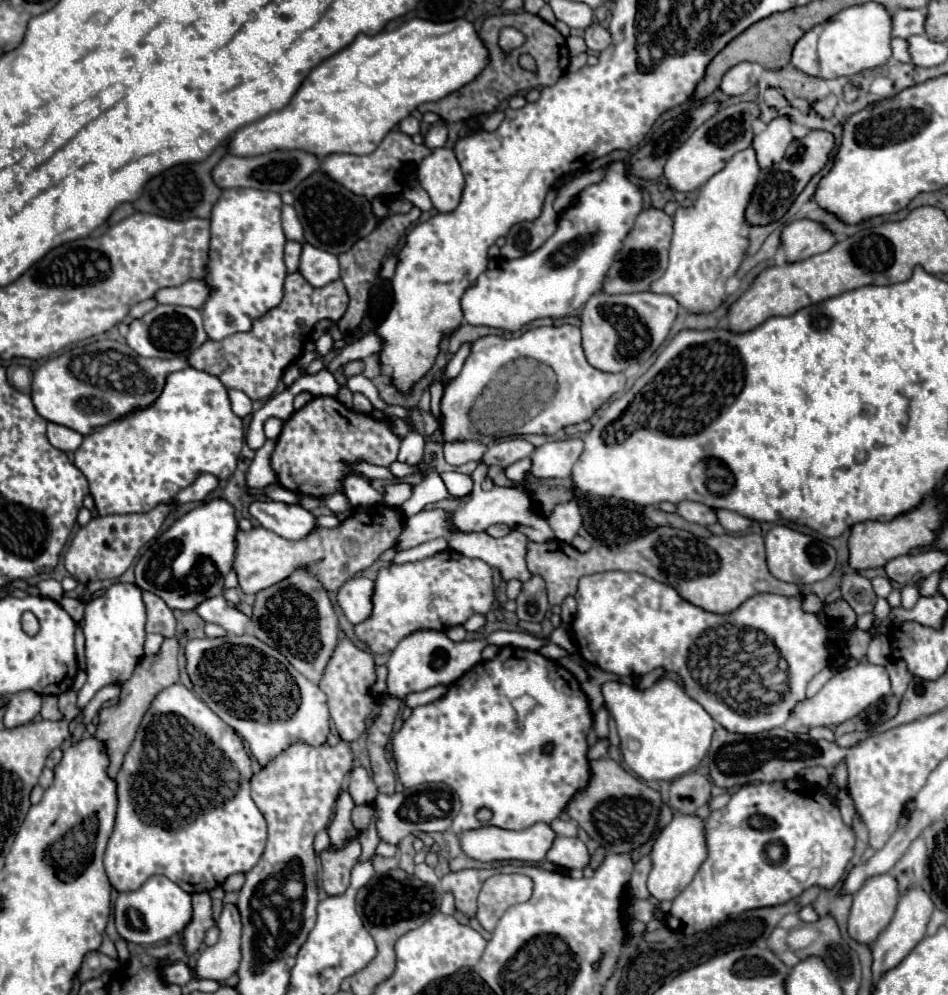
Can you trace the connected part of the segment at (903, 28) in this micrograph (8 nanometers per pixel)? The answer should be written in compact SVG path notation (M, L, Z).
M900 8L892 14L892 34L900 38L910 38L914 34L924 34L924 22L926 22L926 10L906 10Z

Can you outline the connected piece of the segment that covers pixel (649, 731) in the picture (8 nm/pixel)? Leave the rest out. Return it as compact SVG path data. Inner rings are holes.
M662 678L644 692L626 684L606 682L602 686L602 694L618 726L624 762L638 778L648 782L676 780L700 766L702 758L710 750L716 722L698 702L686 696L686 692L676 682ZM630 738L638 740L638 752L628 748Z

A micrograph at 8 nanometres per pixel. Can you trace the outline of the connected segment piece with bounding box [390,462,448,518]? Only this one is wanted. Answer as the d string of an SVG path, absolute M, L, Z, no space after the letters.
M396 462L396 464L392 464L390 470L396 476L422 474L422 482L416 486L416 492L412 492L412 496L404 504L396 506L396 510L400 510L400 514L404 518L412 516L414 512L420 512L420 508L424 508L430 502L438 502L438 500L448 498L448 490L446 490L446 486L444 486L444 482L440 478L440 472L434 466L426 464L426 462L420 462L416 466L408 466L408 464Z

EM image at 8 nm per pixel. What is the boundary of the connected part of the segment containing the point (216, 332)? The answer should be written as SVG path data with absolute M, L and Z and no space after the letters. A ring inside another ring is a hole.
M232 188L224 190L220 200L212 208L210 216L210 258L206 284L212 284L216 292L202 308L204 328L210 340L222 340L224 336L246 332L252 328L252 320L280 304L284 296L284 244L286 236L280 226L282 200L276 192L260 192L256 188Z

